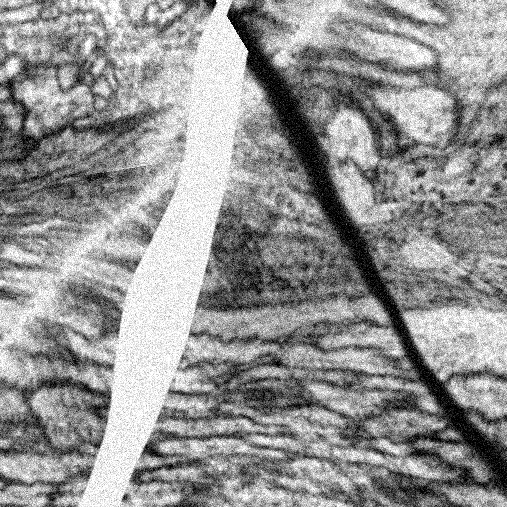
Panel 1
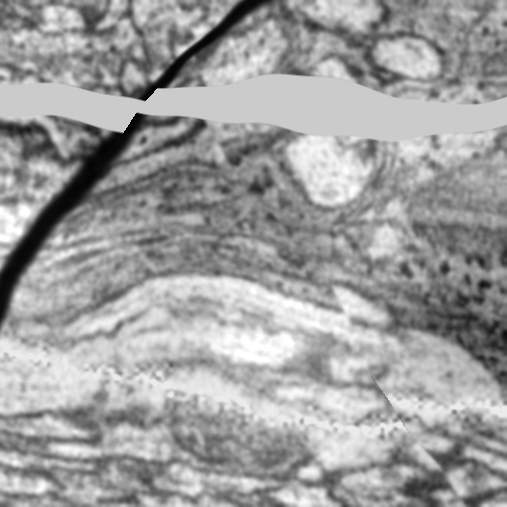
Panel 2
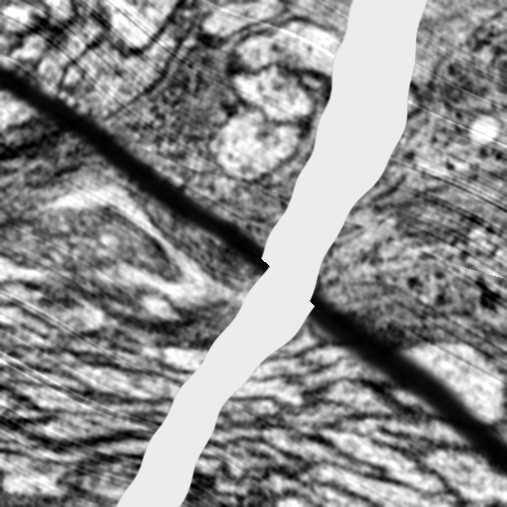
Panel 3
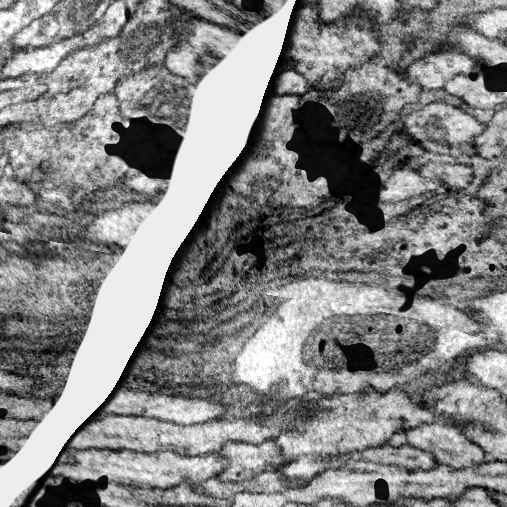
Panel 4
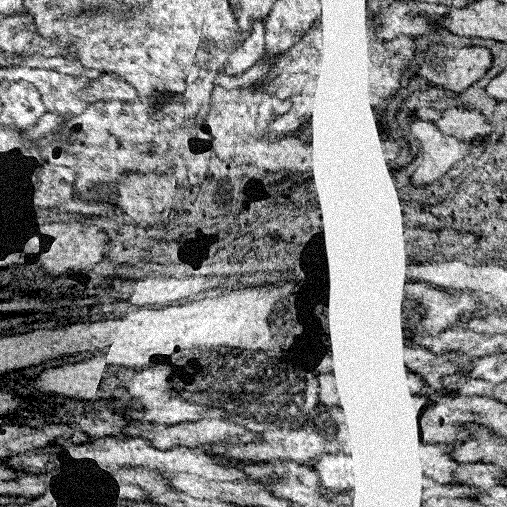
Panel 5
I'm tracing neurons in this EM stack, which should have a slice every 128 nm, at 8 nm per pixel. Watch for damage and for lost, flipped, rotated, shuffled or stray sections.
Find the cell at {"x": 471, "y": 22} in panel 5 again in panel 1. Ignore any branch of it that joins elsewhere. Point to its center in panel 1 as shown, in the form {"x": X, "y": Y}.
{"x": 295, "y": 7}

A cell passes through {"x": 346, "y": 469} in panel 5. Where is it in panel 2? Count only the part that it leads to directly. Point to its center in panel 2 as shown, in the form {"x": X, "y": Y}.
{"x": 299, "y": 497}

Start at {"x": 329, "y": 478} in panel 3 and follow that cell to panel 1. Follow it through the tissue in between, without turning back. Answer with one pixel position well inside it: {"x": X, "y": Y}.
{"x": 494, "y": 504}

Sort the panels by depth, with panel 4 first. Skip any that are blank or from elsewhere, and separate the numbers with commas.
4, 5, 2, 1, 3

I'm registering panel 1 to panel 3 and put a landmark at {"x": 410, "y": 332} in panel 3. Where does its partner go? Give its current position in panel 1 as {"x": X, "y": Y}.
{"x": 448, "y": 302}

